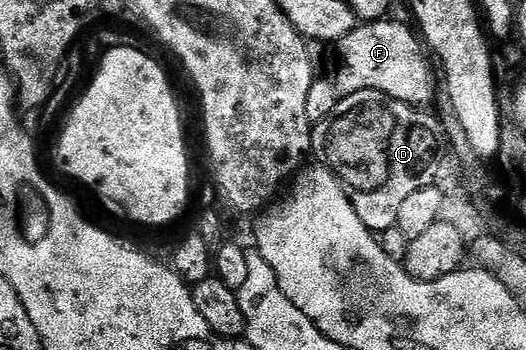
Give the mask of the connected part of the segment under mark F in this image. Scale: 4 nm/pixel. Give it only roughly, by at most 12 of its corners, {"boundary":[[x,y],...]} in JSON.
{"boundary":[[363,22],[338,40],[339,96],[435,100],[431,56],[409,22]]}

